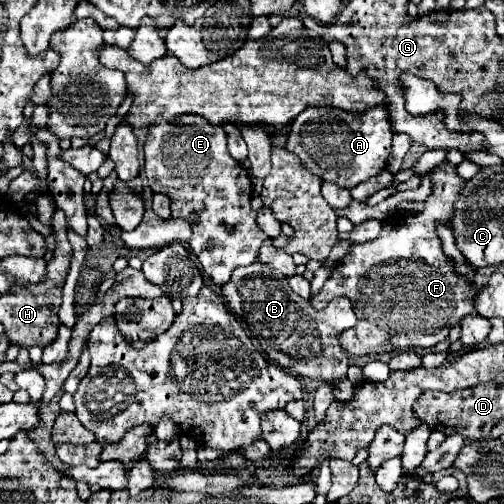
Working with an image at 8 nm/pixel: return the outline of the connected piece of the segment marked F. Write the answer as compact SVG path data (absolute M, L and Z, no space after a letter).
M444 162L432 170L434 178L434 192L426 200L426 208L420 214L410 214L396 218L382 226L376 240L354 244L350 252L342 258L342 262L332 270L330 278L326 280L322 292L314 296L310 302L314 308L324 308L334 296L346 296L354 304L354 312L358 316L358 324L338 336L338 342L342 350L346 350L352 356L366 356L366 354L384 354L392 350L404 350L404 348L428 348L436 346L438 342L448 338L448 332L454 324L458 324L464 316L474 312L474 296L472 284L468 284L462 276L458 276L448 262L448 258L442 254L440 238L436 236L436 222L448 224L452 220L452 206L466 184L462 178L456 176L454 164Z

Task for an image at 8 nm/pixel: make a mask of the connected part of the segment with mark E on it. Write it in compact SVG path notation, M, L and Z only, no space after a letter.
M184 114L176 122L158 118L148 128L144 156L150 188L172 200L172 218L184 218L192 226L188 246L212 282L222 286L236 268L256 262L264 240L250 208L252 182L244 166L230 156L222 126L212 126L196 114Z

